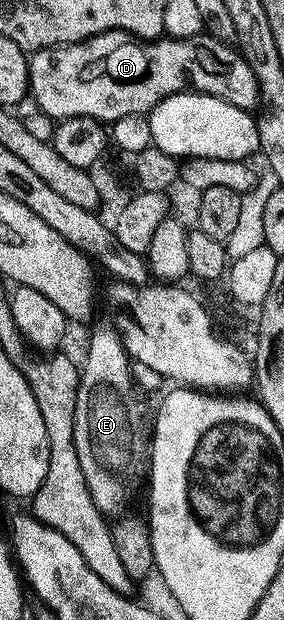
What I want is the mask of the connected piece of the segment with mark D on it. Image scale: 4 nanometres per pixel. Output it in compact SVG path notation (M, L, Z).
M108 32L99 34L90 40L84 40L82 44L69 44L66 48L45 48L42 52L34 52L29 56L29 91L31 93L32 103L44 114L49 116L54 122L70 120L71 118L91 118L97 120L102 126L112 126L119 122L119 118L131 118L132 116L148 116L150 112L156 110L161 103L172 96L183 96L189 93L196 93L198 96L210 96L219 98L231 106L250 114L256 113L262 107L261 87L259 78L255 78L255 70L246 62L245 57L241 55L234 47L222 44L208 34L202 34L191 40L174 40L162 38L152 42L137 39L136 36L129 36L126 32Z

